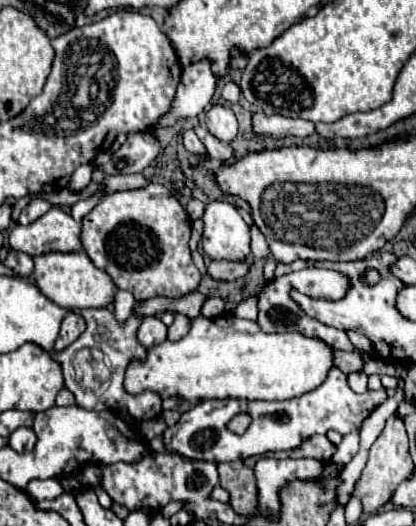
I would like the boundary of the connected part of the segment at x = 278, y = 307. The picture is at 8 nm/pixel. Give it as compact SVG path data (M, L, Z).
M278 277L274 281L268 281L260 295L258 295L258 321L260 329L264 333L288 333L288 331L298 331L298 333L308 333L310 337L320 337L324 341L328 341L332 347L342 349L342 351L354 351L354 345L350 343L348 335L344 331L338 331L334 327L328 327L324 323L318 323L316 319L308 317L292 299L290 299L290 285L288 285L288 277Z

